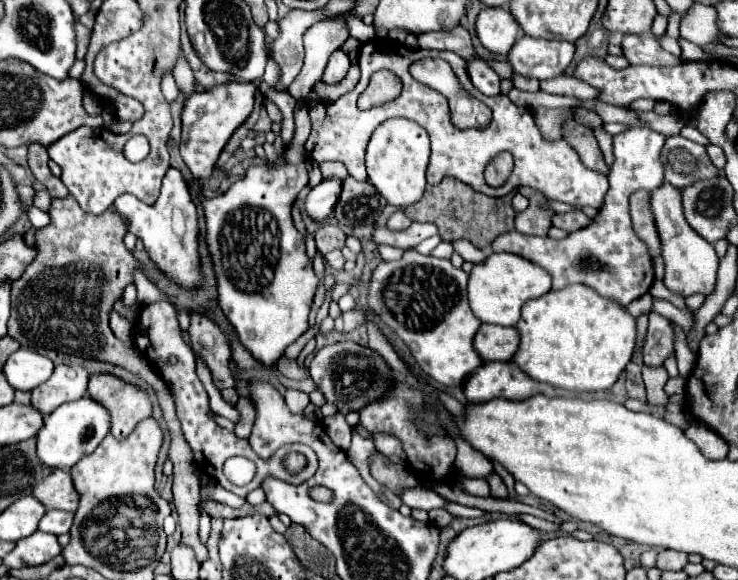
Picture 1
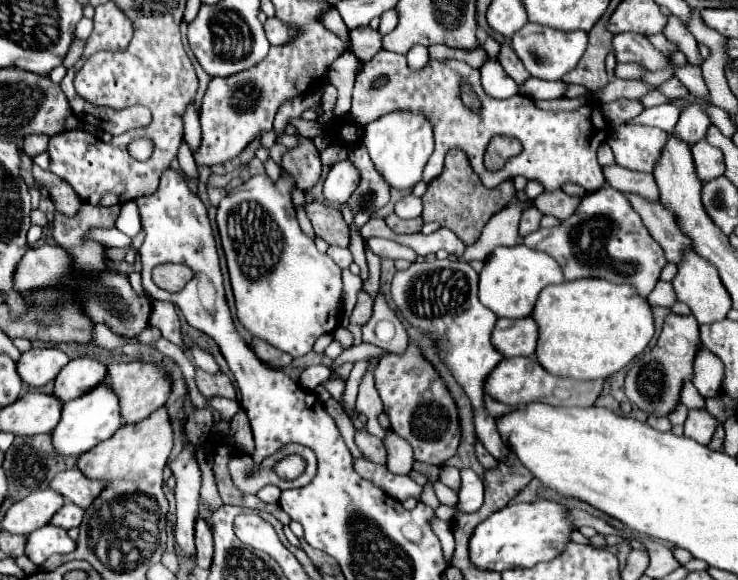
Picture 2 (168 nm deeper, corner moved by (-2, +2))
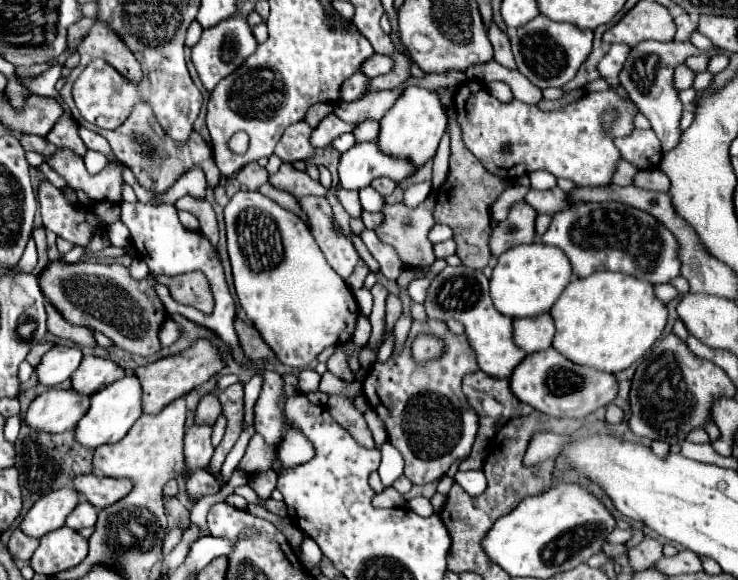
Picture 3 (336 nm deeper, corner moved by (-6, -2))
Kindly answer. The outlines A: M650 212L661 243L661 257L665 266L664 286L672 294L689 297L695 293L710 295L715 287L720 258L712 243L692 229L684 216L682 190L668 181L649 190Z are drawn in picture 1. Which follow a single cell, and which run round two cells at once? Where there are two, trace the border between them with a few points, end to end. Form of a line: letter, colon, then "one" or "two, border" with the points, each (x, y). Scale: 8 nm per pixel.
A: one

